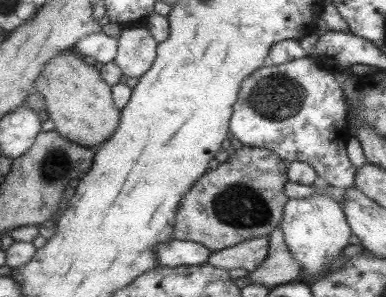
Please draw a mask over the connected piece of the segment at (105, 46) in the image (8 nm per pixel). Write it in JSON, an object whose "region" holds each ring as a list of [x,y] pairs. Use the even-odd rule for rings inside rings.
{"region":[[[101,31],[98,33],[89,33],[78,39],[70,50],[74,51],[82,59],[92,57],[95,62],[106,64],[113,62],[116,56],[116,39],[105,35]]]}

